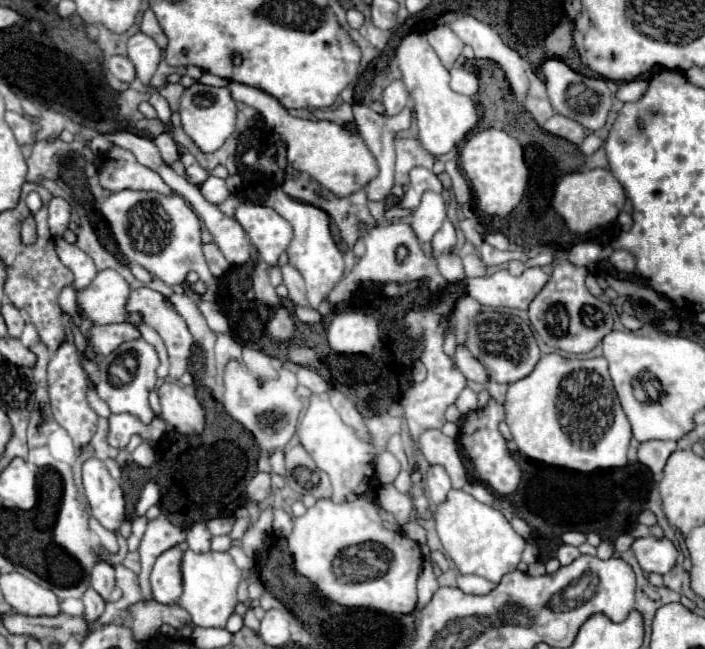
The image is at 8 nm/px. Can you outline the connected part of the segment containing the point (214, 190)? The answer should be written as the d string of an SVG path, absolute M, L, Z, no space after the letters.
M210 176L210 178L202 184L202 194L204 194L204 198L206 198L208 202L220 204L220 202L224 202L224 200L230 196L230 190L226 188L226 182L224 182L224 180Z

